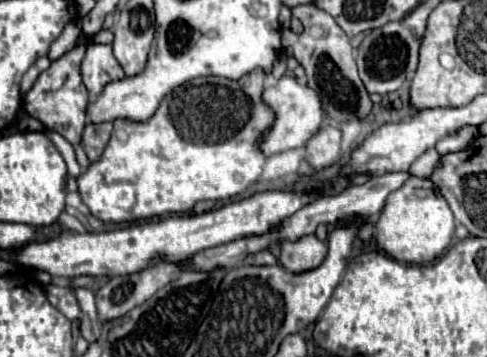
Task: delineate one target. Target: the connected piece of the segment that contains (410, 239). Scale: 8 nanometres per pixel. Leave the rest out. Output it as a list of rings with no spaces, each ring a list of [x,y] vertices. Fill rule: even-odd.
[[[410,177],[398,191],[390,193],[380,217],[374,225],[378,247],[400,263],[428,263],[436,259],[452,241],[454,235],[454,215],[430,181]]]

